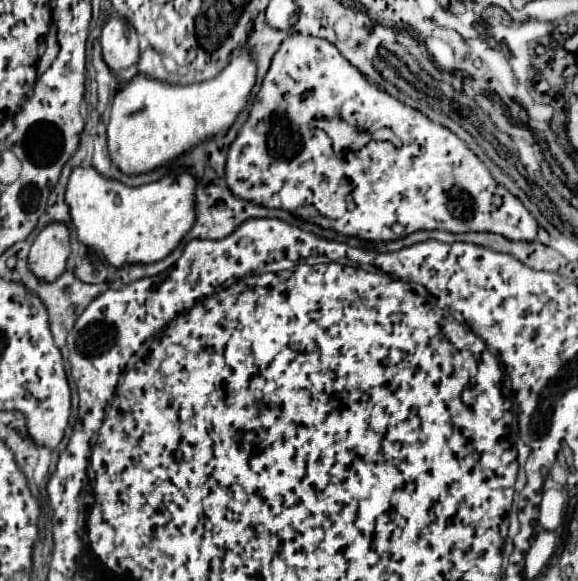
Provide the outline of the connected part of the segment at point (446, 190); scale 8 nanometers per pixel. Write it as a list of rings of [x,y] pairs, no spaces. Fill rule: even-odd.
[[[290,32],[288,38],[280,44],[278,52],[274,54],[272,58],[272,64],[270,64],[270,70],[268,74],[264,76],[264,82],[262,82],[262,88],[256,96],[256,102],[252,104],[252,110],[250,110],[250,116],[246,120],[246,124],[242,126],[238,138],[232,142],[230,150],[228,150],[228,162],[226,162],[226,184],[230,188],[230,192],[234,192],[234,196],[242,198],[242,200],[248,200],[252,204],[258,204],[258,206],[264,206],[264,208],[282,208],[282,210],[288,210],[292,212],[294,216],[306,220],[306,222],[314,222],[318,224],[320,228],[328,228],[328,230],[334,230],[338,234],[346,234],[346,236],[356,236],[360,240],[368,240],[368,242],[390,242],[390,240],[398,240],[398,238],[404,238],[412,232],[418,232],[418,230],[446,230],[446,232],[454,232],[454,234],[462,234],[462,232],[494,232],[494,234],[500,234],[508,240],[522,240],[522,242],[534,242],[536,240],[536,234],[538,234],[538,224],[536,220],[532,218],[532,214],[524,208],[524,204],[512,196],[504,186],[500,186],[488,172],[488,168],[474,156],[474,152],[470,152],[470,148],[456,136],[452,134],[448,128],[440,126],[440,124],[434,124],[430,122],[422,112],[414,110],[414,108],[408,108],[404,106],[400,100],[392,98],[390,94],[382,92],[378,86],[370,84],[340,52],[334,44],[330,44],[328,40],[322,40],[322,38],[312,38],[312,36],[304,36],[300,32]],[[340,114],[348,124],[360,128],[364,124],[374,124],[374,126],[388,126],[394,134],[398,134],[398,138],[402,140],[402,146],[396,148],[394,144],[390,142],[368,142],[362,150],[358,150],[356,154],[346,154],[346,160],[340,160],[336,154],[334,154],[334,148],[332,148],[332,140],[330,136],[316,128],[314,126],[314,120],[320,118],[320,116],[336,116]],[[350,200],[354,202],[354,210],[350,210]]]

